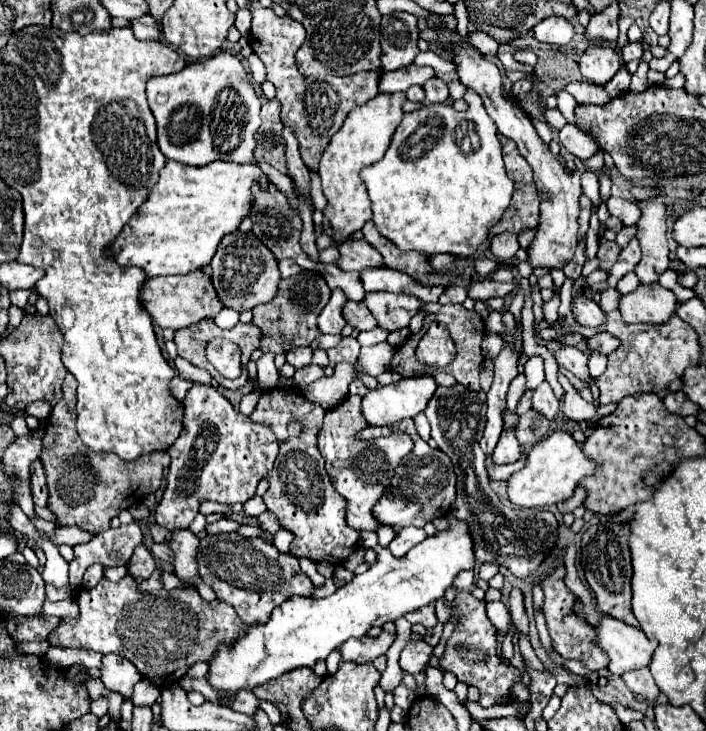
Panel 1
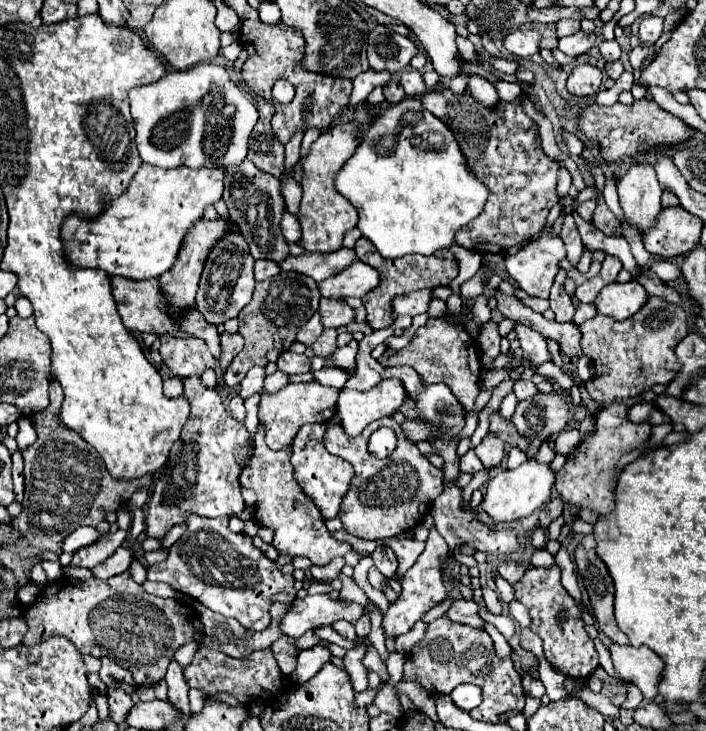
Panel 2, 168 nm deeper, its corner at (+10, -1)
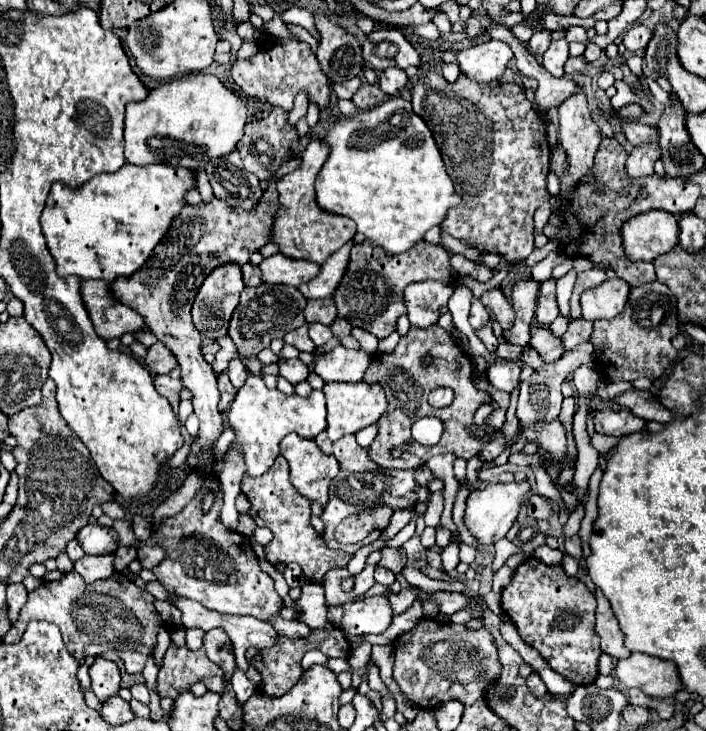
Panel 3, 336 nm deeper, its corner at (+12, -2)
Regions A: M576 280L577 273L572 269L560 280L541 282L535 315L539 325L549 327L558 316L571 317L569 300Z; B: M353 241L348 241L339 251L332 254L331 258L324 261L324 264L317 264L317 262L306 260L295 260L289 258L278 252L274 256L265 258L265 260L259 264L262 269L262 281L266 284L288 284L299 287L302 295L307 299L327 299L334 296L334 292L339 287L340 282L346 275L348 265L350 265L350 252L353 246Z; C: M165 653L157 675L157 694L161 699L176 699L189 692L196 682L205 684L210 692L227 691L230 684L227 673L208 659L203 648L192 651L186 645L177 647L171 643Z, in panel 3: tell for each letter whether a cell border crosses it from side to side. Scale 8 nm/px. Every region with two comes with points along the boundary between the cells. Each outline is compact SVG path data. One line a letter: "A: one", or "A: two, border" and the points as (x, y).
A: two, border (557, 280), (555, 282), (555, 299), (561, 315)
B: two, border (321, 264), (319, 271), (314, 277), (298, 286)
C: one

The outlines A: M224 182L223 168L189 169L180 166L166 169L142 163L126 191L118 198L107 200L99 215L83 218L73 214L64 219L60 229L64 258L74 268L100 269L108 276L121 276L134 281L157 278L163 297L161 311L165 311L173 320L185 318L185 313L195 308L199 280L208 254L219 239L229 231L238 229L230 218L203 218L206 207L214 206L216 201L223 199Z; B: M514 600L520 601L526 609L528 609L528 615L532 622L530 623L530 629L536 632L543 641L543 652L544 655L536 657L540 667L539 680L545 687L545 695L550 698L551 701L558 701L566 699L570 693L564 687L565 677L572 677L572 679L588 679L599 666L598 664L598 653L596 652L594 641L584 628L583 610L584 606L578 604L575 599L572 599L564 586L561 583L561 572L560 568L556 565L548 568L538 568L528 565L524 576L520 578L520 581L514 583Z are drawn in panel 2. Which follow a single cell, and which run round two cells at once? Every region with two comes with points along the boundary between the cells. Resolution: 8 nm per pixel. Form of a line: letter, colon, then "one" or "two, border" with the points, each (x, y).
A: two, border (203, 218), (198, 219), (188, 229), (181, 241), (173, 264), (157, 278)
B: two, border (544, 655), (549, 664), (565, 676)

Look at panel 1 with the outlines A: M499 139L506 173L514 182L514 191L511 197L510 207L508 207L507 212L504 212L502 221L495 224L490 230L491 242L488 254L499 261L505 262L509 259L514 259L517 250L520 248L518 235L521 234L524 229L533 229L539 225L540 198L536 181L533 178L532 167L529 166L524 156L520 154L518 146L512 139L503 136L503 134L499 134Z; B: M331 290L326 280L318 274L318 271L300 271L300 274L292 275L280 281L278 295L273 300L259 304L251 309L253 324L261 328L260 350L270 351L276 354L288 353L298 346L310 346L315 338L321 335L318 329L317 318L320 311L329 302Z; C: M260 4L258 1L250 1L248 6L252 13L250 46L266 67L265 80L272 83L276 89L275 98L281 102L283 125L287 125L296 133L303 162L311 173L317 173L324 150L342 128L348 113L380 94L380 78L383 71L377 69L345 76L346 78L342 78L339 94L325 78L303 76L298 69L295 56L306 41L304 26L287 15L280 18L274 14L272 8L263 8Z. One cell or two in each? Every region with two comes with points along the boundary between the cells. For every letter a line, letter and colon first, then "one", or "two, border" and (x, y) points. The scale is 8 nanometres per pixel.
A: two, border (518, 234), (512, 231), (502, 231), (491, 237)
B: one
C: one

